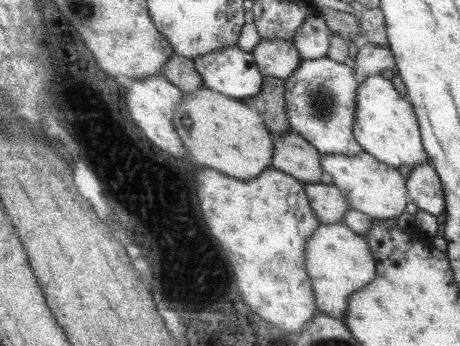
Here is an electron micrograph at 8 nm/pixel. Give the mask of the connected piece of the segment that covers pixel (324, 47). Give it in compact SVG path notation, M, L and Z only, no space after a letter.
M322 12L309 15L305 24L296 30L294 45L305 60L328 56L331 38L335 34L329 29Z

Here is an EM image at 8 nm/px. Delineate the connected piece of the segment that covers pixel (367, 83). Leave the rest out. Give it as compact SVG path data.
M382 75L360 79L359 83L354 135L362 150L397 168L407 165L413 169L423 161L431 161L422 141L418 116L408 98L401 98L393 82Z

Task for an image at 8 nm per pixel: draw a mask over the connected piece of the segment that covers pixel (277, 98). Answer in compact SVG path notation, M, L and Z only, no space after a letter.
M265 77L261 94L243 99L242 102L261 113L271 132L283 134L295 131L289 122L286 98L286 81L282 78Z

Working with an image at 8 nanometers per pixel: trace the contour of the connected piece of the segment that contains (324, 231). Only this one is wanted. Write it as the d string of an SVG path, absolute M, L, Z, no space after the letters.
M344 222L330 225L321 223L312 234L307 242L305 258L317 310L333 318L343 319L348 311L349 297L377 276L376 258L373 258L365 239Z

